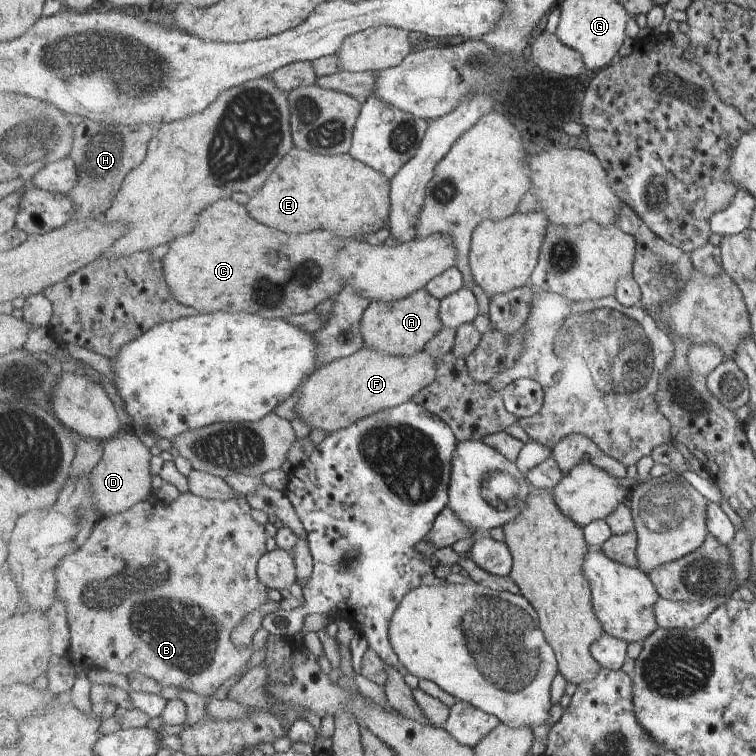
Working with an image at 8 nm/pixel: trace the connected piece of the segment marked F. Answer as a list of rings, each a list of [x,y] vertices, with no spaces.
[[[363,347],[355,354],[334,360],[332,363],[315,370],[299,390],[300,401],[295,410],[311,428],[324,430],[331,434],[336,430],[354,425],[365,417],[385,409],[413,401],[423,389],[433,384],[438,378],[438,360],[426,348],[410,357],[390,355],[379,349]]]

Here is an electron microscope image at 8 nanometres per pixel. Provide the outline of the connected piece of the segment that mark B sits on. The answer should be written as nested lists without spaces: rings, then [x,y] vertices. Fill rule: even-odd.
[[[191,492],[180,493],[179,496],[170,505],[155,504],[151,507],[151,502],[141,501],[137,505],[133,505],[129,510],[121,512],[121,514],[111,514],[111,516],[103,516],[97,524],[95,524],[95,532],[89,534],[87,542],[81,546],[78,551],[68,554],[61,562],[59,570],[57,570],[57,578],[59,578],[59,596],[63,600],[67,600],[69,604],[69,616],[71,616],[71,631],[73,631],[73,650],[74,654],[83,654],[85,658],[95,656],[93,660],[97,660],[95,664],[105,666],[109,670],[119,670],[127,668],[127,675],[131,672],[146,674],[153,677],[162,686],[173,686],[177,688],[189,688],[201,695],[210,696],[215,694],[215,690],[219,690],[229,678],[241,674],[247,662],[251,660],[253,652],[256,648],[247,649],[239,648],[233,642],[233,630],[239,626],[251,612],[257,610],[265,604],[269,604],[267,594],[269,590],[262,583],[258,575],[258,564],[262,560],[263,555],[267,552],[267,532],[265,526],[259,524],[253,516],[251,516],[252,506],[249,504],[247,496],[237,494],[229,500],[206,499],[197,496]],[[77,614],[85,614],[87,618],[81,618],[81,624],[77,622]]]

